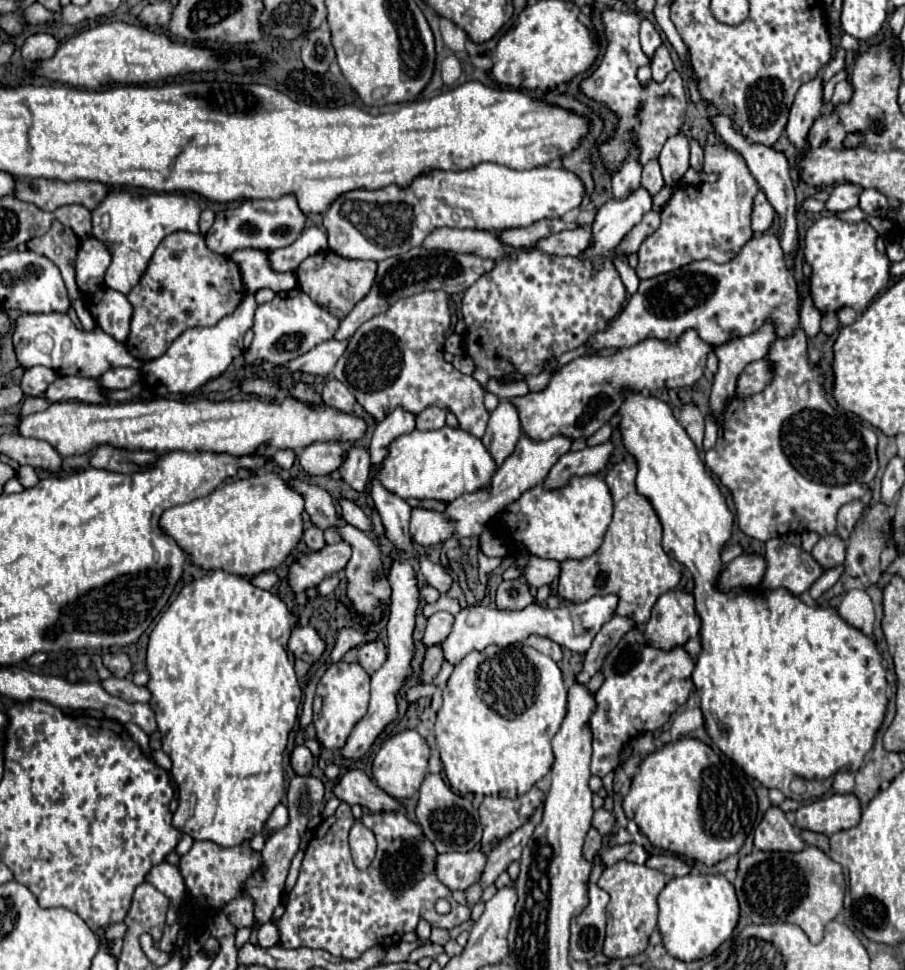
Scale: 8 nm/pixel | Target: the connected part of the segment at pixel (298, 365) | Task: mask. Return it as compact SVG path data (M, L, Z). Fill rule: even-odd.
M329 339L319 343L315 349L307 351L305 355L293 359L287 363L287 367L291 371L305 371L311 375L331 375L337 359L345 353L347 349L347 339L337 341L337 339Z

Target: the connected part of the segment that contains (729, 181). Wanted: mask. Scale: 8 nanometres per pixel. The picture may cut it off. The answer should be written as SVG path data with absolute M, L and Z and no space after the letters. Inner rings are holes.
M713 133L709 135L709 143L705 147L703 171L715 173L719 179L715 183L683 185L673 193L661 211L661 227L649 235L639 249L639 265L635 269L639 279L651 279L675 271L697 259L711 259L717 263L731 261L753 237L751 207L759 187L749 173L745 159L737 151L715 141Z

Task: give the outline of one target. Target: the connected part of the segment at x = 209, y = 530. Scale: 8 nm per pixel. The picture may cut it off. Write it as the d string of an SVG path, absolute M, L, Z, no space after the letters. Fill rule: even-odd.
M257 471L257 477L241 477L241 479L229 481L225 485L221 485L219 489L215 489L207 497L201 497L201 499L195 499L191 503L177 505L177 507L165 511L163 517L161 517L161 527L179 543L179 547L183 547L191 555L191 561L197 563L199 567L203 567L203 569L225 569L229 573L239 573L239 575L245 575L245 577L253 577L253 575L259 575L263 571L277 569L297 549L297 545L303 539L303 507L305 507L305 501L301 501L301 495L295 489L289 489L289 485L285 485L285 479L279 473L275 473L275 471Z

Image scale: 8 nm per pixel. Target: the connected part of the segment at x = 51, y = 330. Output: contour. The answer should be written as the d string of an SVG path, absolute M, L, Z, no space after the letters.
M47 313L47 315L23 315L15 321L13 345L19 363L29 369L35 365L49 367L59 375L91 377L99 379L111 367L133 367L139 369L139 361L125 349L125 343L117 343L103 329L95 327L93 331L77 329L67 313Z

